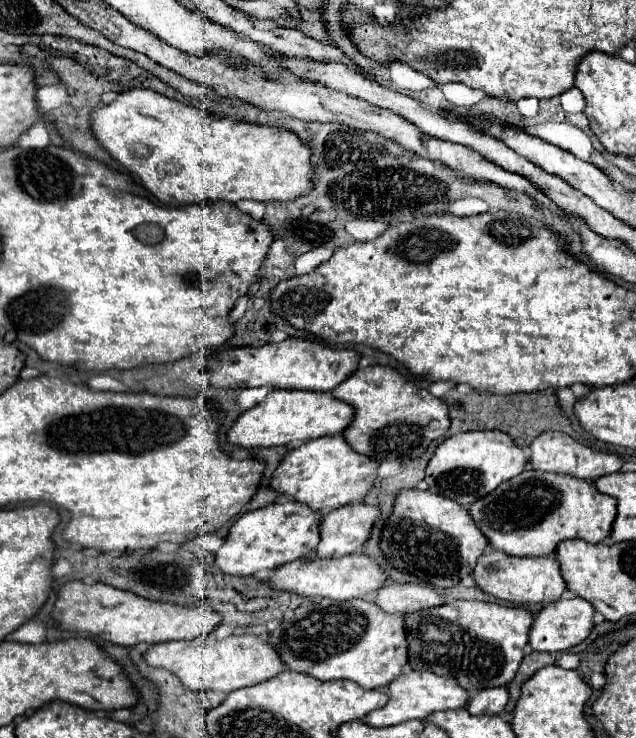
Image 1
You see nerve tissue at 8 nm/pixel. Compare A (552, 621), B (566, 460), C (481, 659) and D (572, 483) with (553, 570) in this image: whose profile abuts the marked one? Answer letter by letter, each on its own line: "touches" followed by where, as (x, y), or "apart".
A: touches (552, 601)
B: apart
C: touches (511, 604)
D: touches (518, 555)

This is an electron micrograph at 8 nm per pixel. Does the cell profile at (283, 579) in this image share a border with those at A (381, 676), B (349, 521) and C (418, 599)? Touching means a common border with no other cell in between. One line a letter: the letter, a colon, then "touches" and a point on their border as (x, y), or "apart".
A: touches (338, 599)
B: touches (338, 557)
C: touches (379, 589)

